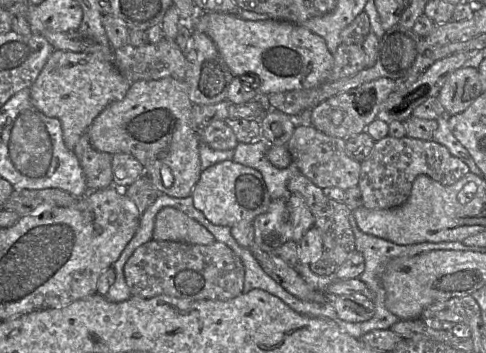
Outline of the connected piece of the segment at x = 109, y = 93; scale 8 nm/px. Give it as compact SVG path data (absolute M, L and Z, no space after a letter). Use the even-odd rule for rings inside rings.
M54 50L30 87L30 97L32 104L39 111L60 121L64 143L69 150L74 150L81 135L96 116L110 103L123 99L130 85L131 83L118 71L113 61L106 60L101 53Z

